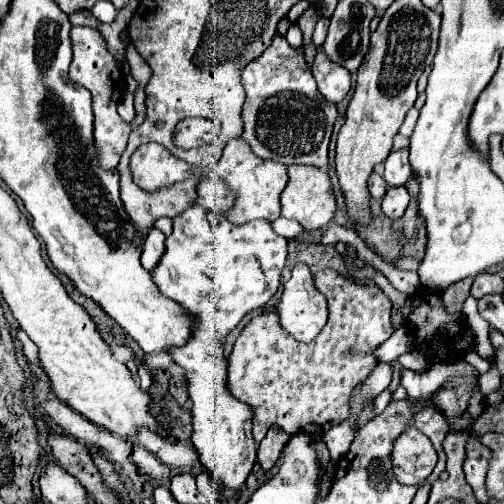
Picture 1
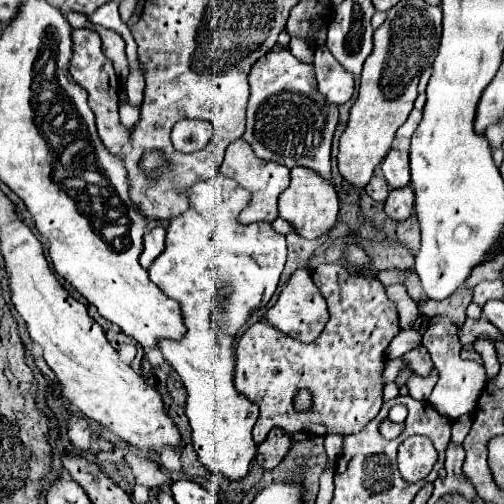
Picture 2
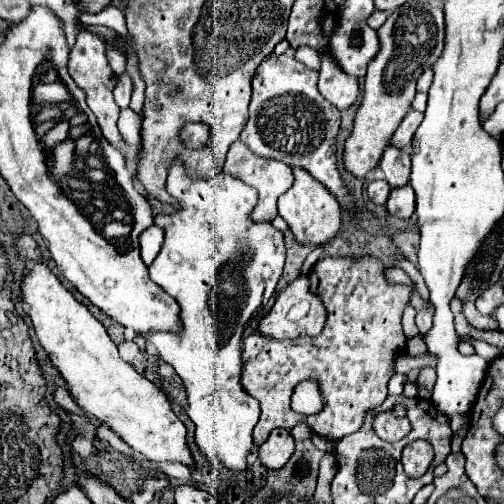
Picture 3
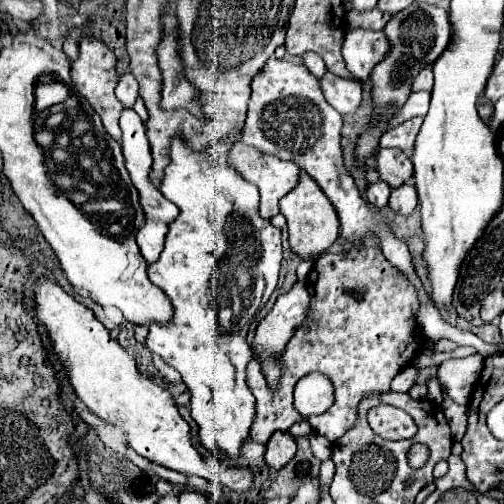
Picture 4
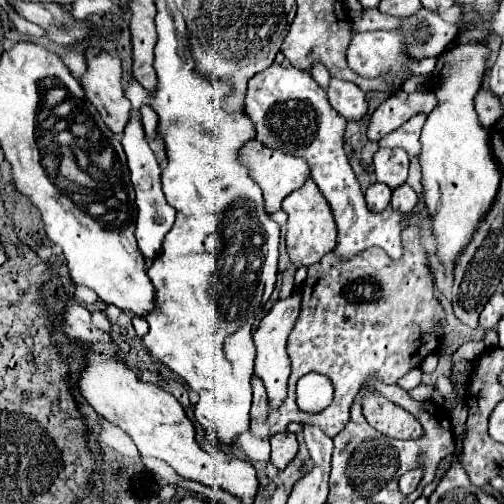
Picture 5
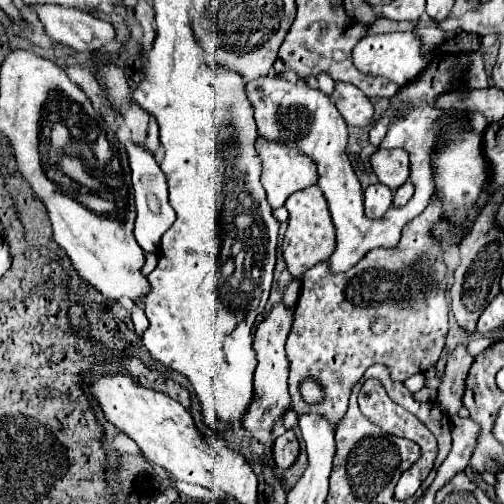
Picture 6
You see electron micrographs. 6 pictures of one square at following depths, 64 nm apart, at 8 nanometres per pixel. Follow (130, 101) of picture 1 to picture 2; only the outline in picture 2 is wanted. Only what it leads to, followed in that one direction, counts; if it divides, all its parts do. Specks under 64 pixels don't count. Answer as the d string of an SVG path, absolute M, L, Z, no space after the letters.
M130 104L120 106L120 124L124 124L126 130L132 132L132 128L134 128L136 122L138 122L138 118L140 118L140 110L138 110L138 108L134 108L134 106L130 106Z

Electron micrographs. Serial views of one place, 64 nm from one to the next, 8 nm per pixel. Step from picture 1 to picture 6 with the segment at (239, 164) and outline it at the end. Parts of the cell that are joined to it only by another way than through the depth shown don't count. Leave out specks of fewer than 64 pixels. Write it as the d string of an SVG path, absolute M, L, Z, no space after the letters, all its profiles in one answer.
M260 136L258 142L256 142L256 150L258 150L258 154L262 158L262 164L264 164L262 184L266 188L268 202L270 202L272 208L284 206L284 202L288 200L290 194L318 184L318 180L316 180L316 164L312 164L312 160L308 160L308 156L304 156L302 152L296 152L296 148L288 148L286 144L280 144L276 140L264 140Z

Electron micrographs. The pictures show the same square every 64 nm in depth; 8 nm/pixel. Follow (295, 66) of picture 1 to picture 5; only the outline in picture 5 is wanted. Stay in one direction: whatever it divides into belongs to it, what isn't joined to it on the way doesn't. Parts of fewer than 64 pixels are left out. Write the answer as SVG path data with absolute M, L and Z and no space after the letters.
M272 64L268 70L256 74L248 82L246 112L256 126L256 138L260 142L308 162L312 180L328 200L336 220L338 246L334 254L340 260L350 260L350 256L358 256L372 246L384 248L390 258L402 256L402 222L424 210L424 196L418 194L418 202L410 212L396 212L390 208L388 212L372 214L366 208L364 194L344 152L346 120L328 104L326 90L322 90L308 72Z

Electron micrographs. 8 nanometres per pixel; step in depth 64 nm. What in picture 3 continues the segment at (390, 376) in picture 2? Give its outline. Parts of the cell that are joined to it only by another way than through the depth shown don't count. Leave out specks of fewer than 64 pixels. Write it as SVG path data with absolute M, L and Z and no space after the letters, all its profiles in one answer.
M402 354L396 362L394 362L394 372L410 372L412 368L420 370L420 368L426 368L426 366L436 366L436 356L432 354L420 354L420 356L408 356L408 354Z

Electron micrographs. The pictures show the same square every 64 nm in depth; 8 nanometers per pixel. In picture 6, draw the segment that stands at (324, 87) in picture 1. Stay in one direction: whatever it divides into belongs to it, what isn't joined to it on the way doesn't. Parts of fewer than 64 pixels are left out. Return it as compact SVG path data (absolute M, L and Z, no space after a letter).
M338 82L332 94L332 102L336 104L338 112L342 114L348 126L366 128L374 122L374 108L370 100L352 84Z

